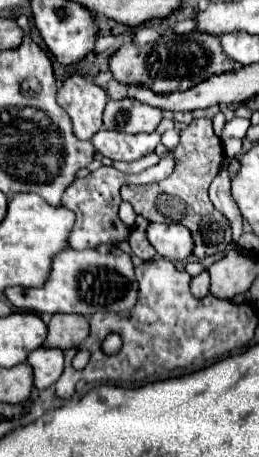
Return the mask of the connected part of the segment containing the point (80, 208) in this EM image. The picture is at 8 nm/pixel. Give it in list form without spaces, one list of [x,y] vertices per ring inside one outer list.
[[[161,158],[161,162],[157,166],[151,166],[139,174],[123,174],[113,166],[101,166],[99,170],[91,172],[87,178],[77,178],[75,184],[71,184],[65,194],[63,194],[63,206],[73,210],[77,216],[75,228],[69,236],[69,246],[73,250],[91,250],[97,248],[99,244],[111,244],[117,246],[123,240],[129,240],[131,236],[131,228],[127,228],[125,222],[119,220],[119,204],[121,204],[121,186],[127,182],[159,182],[163,178],[167,178],[173,172],[173,158]]]

